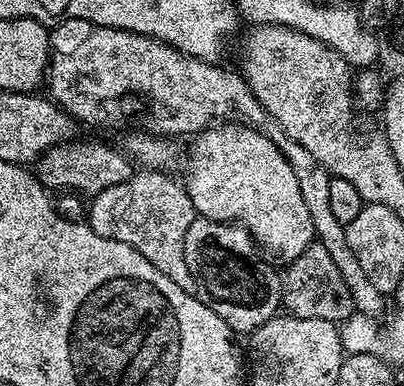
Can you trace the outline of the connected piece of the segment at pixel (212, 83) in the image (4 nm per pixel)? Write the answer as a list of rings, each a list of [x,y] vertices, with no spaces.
[[[84,18],[62,19],[50,31],[50,36],[51,61],[49,73],[45,79],[45,90],[51,101],[66,110],[76,123],[88,122],[89,125],[95,126],[98,122],[127,122],[131,118],[131,109],[135,106],[135,98],[131,94],[136,94],[139,97],[138,125],[152,134],[194,136],[200,130],[206,130],[228,120],[262,130],[267,137],[273,140],[273,144],[277,144],[277,148],[285,156],[285,160],[289,160],[289,168],[293,168],[293,176],[297,176],[297,184],[301,187],[305,208],[309,208],[309,217],[313,219],[315,241],[322,244],[325,252],[329,252],[329,257],[333,259],[333,264],[337,264],[337,272],[341,272],[341,276],[345,280],[345,288],[349,288],[349,296],[353,296],[356,311],[368,316],[382,315],[385,296],[381,292],[377,292],[377,284],[373,284],[373,280],[369,280],[365,268],[361,268],[353,248],[349,248],[346,225],[341,220],[337,220],[337,216],[333,216],[333,211],[329,208],[329,184],[333,175],[319,163],[317,156],[313,156],[313,152],[301,148],[301,144],[297,144],[297,140],[288,136],[269,116],[269,112],[265,112],[265,108],[257,100],[257,96],[253,96],[242,73],[235,71],[234,74],[233,71],[226,70],[223,64],[194,58],[156,38],[108,26],[95,26]]]

